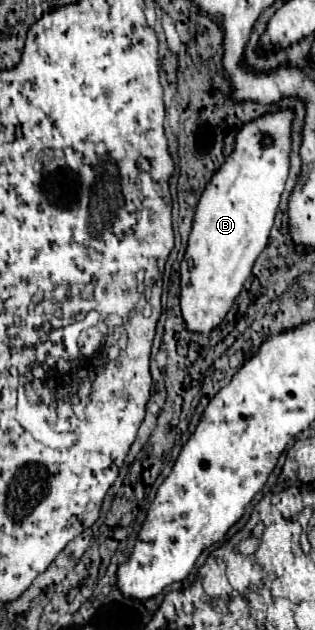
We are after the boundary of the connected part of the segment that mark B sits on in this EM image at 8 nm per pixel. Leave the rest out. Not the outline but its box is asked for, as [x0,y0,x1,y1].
[180,108,294,332]

